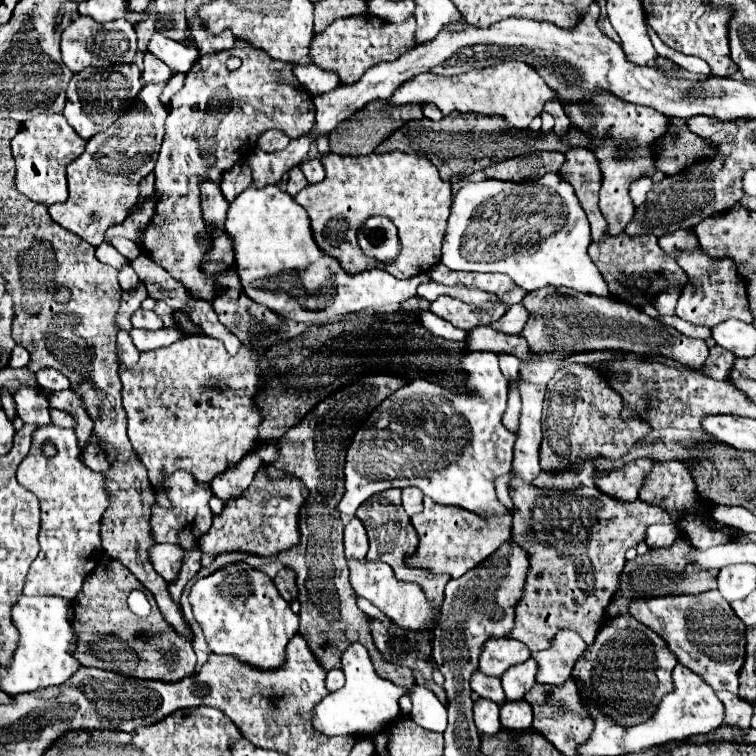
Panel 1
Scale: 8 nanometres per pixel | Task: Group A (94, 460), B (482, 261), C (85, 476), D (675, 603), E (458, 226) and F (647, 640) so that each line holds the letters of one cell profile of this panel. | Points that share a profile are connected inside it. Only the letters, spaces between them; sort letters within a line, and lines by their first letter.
A
B E
C
D
F

